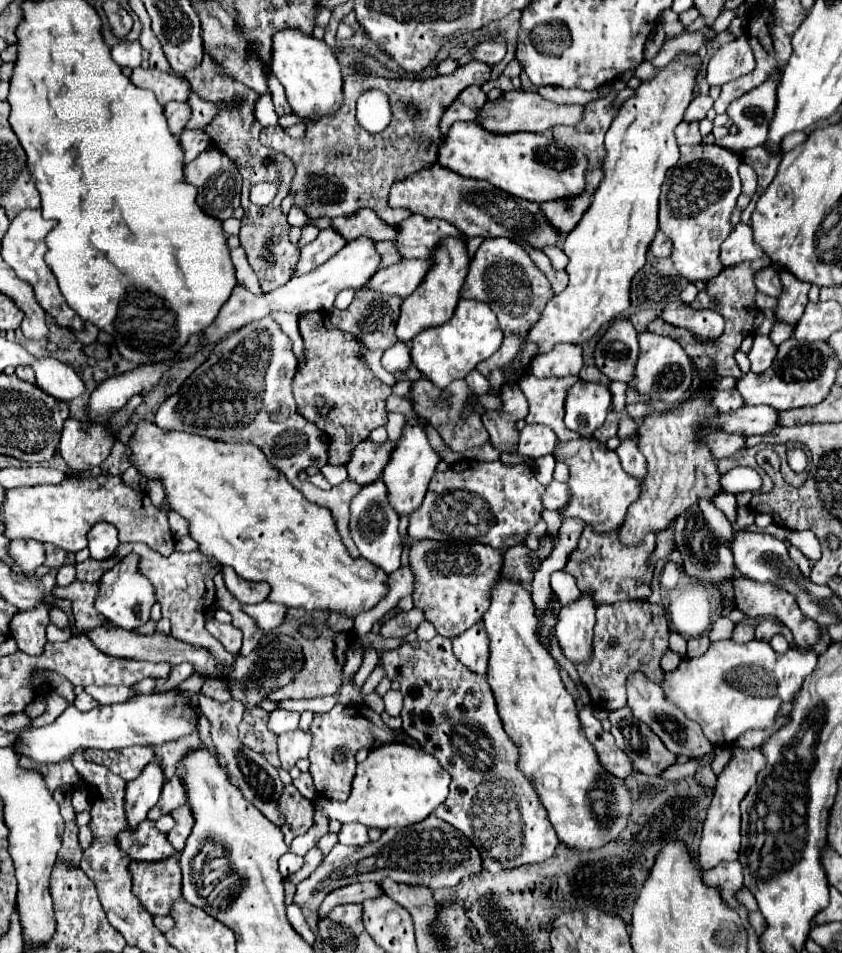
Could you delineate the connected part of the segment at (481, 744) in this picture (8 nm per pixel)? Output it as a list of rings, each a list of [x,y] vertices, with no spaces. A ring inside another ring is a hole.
[[[441,635],[431,641],[415,641],[393,651],[381,651],[381,667],[385,671],[385,677],[401,683],[399,691],[405,699],[401,711],[403,731],[419,741],[425,751],[429,751],[451,775],[449,799],[435,809],[435,815],[475,843],[481,853],[483,867],[491,873],[549,859],[555,851],[555,845],[559,843],[557,833],[547,817],[547,809],[533,789],[533,783],[517,767],[519,747],[503,729],[503,721],[497,715],[495,699],[485,675],[471,675],[471,671],[467,671],[455,659],[451,639],[443,639]]]

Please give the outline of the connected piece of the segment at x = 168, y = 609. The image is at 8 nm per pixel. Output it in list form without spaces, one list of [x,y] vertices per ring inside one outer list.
[[[123,543],[123,545],[117,547],[117,555],[113,555],[107,561],[87,559],[83,563],[77,563],[75,565],[75,569],[77,569],[77,581],[97,583],[101,579],[101,575],[115,565],[115,557],[123,557],[123,555],[129,555],[129,553],[141,555],[141,569],[151,579],[151,583],[155,583],[155,597],[157,597],[157,603],[161,605],[163,617],[167,617],[171,621],[171,635],[175,639],[193,643],[197,647],[207,647],[215,655],[215,659],[219,659],[223,665],[229,667],[235,657],[231,653],[227,653],[223,649],[223,645],[217,639],[213,639],[205,631],[205,627],[203,627],[205,625],[205,611],[211,609],[213,603],[215,603],[213,577],[223,567],[213,557],[207,557],[201,551],[191,551],[191,553],[179,553],[179,551],[175,551],[169,557],[165,557],[165,555],[149,549],[143,543]]]

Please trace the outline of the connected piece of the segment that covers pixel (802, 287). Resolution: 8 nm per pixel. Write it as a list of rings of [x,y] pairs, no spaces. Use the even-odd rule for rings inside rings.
[[[777,269],[783,285],[783,295],[779,297],[779,309],[775,309],[777,319],[795,325],[799,321],[799,315],[803,313],[807,305],[807,293],[809,293],[809,283],[799,281],[795,275],[789,275],[783,269]]]

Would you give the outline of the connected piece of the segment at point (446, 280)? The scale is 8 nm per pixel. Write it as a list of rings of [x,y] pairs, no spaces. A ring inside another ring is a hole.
[[[445,239],[443,247],[439,247],[439,251],[433,255],[435,259],[435,267],[429,271],[427,279],[423,279],[423,283],[417,287],[417,291],[413,291],[401,305],[401,317],[397,321],[397,341],[401,343],[409,343],[415,335],[419,335],[421,331],[429,329],[429,327],[439,327],[443,323],[447,323],[453,317],[453,311],[457,307],[459,301],[459,289],[465,283],[467,277],[467,269],[469,269],[469,257],[467,257],[467,249],[463,247],[463,243],[459,243],[459,239]]]

